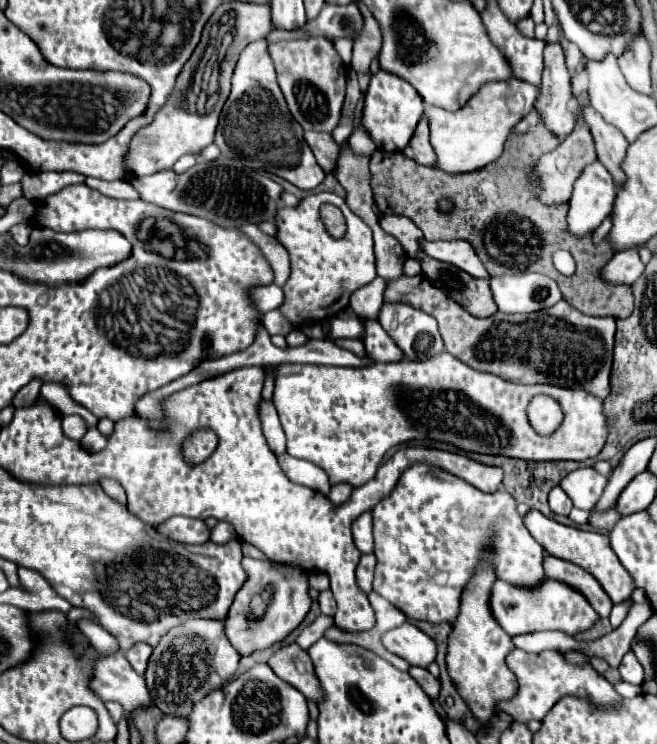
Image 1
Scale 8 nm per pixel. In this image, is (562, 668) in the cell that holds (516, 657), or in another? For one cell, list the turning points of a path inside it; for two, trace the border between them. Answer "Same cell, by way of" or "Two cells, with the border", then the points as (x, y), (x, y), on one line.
Same cell, by way of (540, 662)

